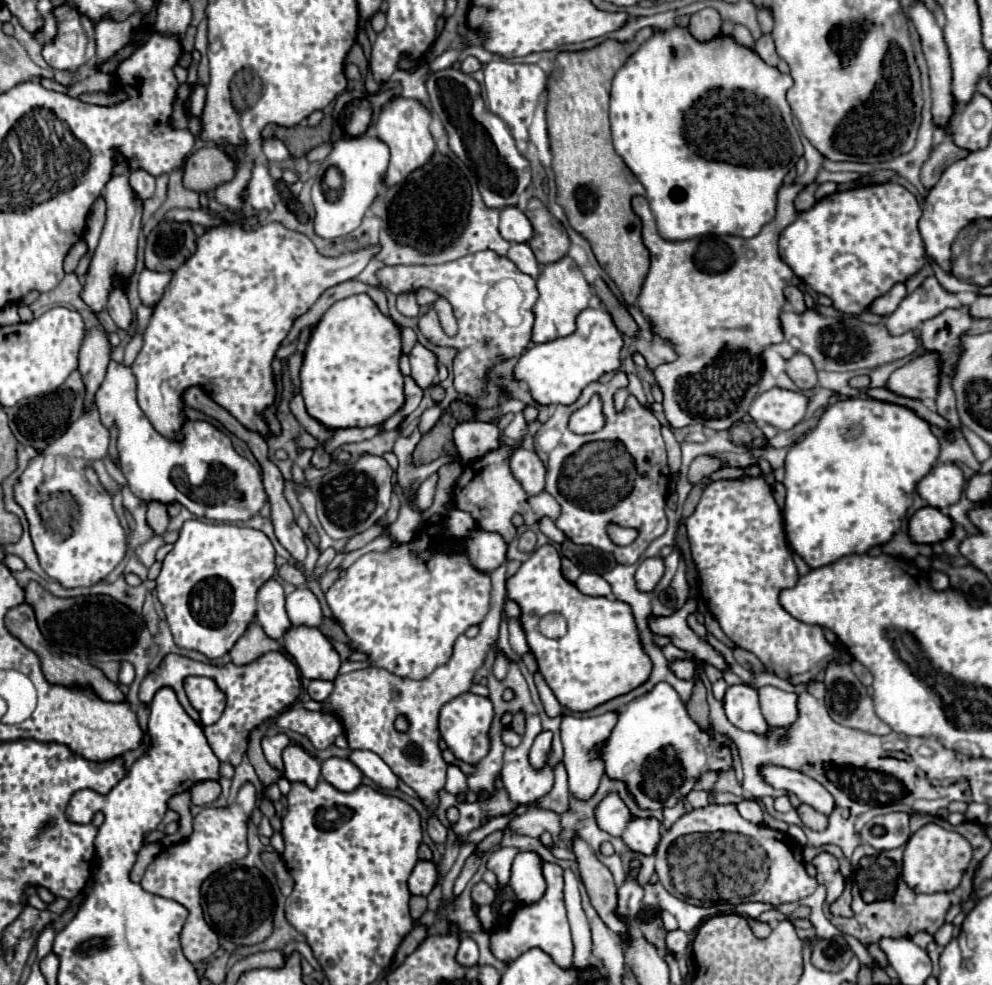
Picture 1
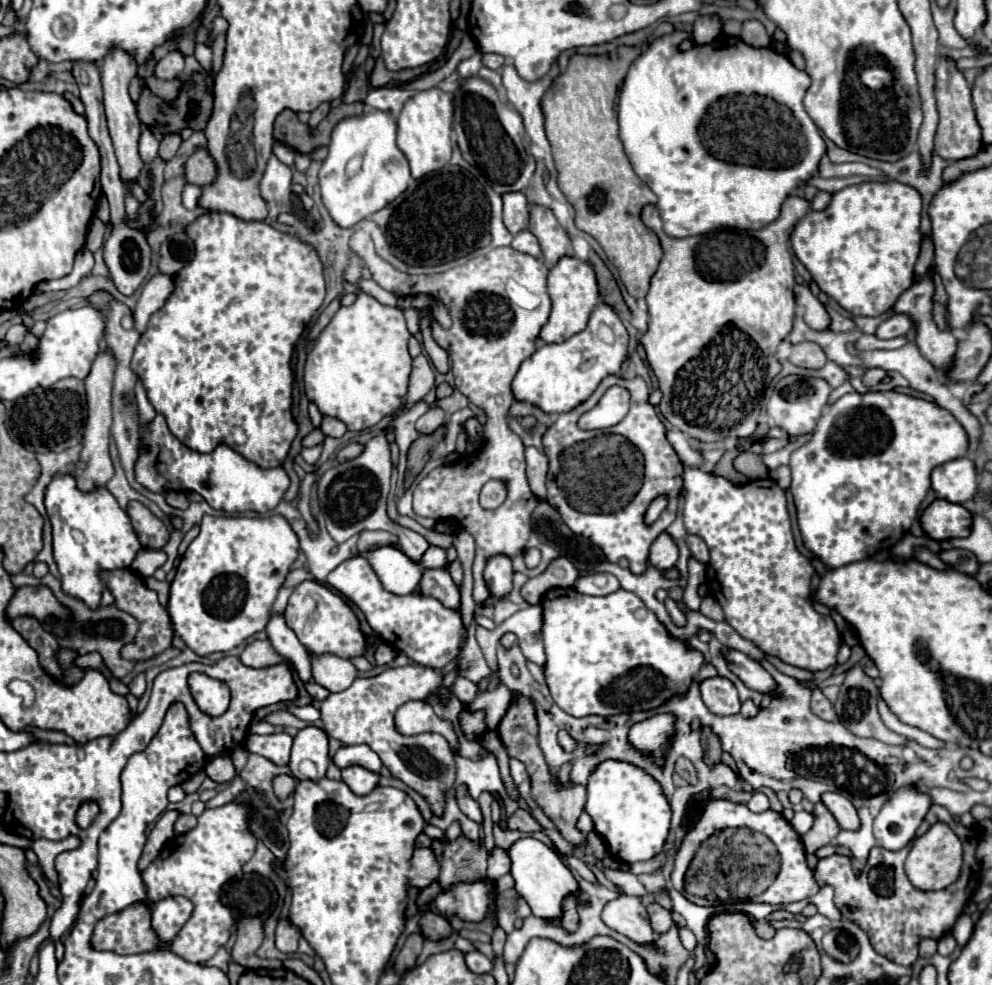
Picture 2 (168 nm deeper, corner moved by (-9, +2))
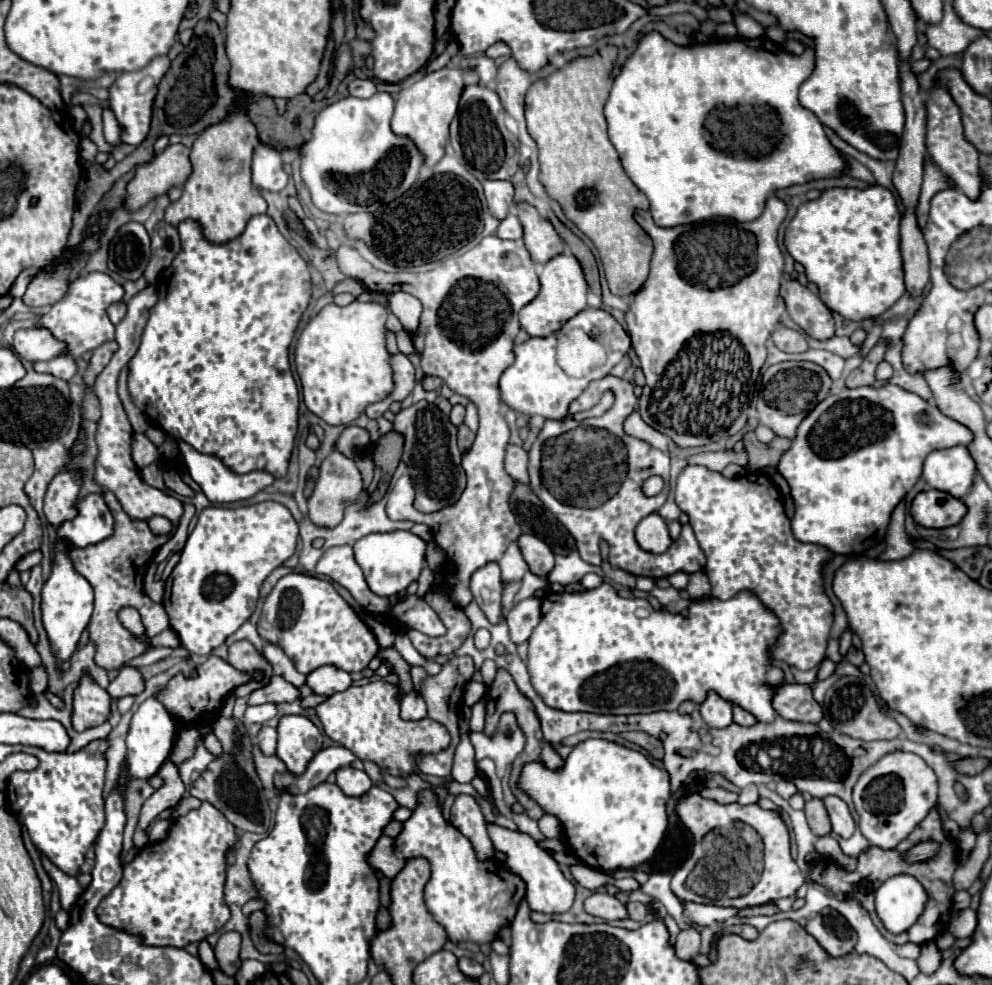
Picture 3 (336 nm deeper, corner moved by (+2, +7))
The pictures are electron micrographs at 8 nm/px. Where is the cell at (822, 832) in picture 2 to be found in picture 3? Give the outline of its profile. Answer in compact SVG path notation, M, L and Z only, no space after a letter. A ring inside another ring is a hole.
M810 799L804 807L804 813L806 813L810 829L816 835L830 835L832 833L830 819L828 819L828 813L826 813L826 807L824 807L822 799Z

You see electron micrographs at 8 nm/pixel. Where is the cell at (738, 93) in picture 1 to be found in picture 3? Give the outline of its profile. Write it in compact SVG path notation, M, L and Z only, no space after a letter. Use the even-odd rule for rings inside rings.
M656 31L644 35L642 41L638 43L638 49L630 55L630 59L624 63L620 75L614 79L604 113L606 113L606 121L608 121L610 141L620 155L626 175L648 197L654 223L660 227L676 227L676 225L684 225L684 223L704 221L710 217L730 217L736 221L754 221L764 211L764 203L770 193L792 187L792 185L802 185L806 181L842 175L846 169L844 155L830 143L830 139L824 133L824 125L818 121L818 117L812 111L804 109L798 101L798 87L802 81L806 81L810 77L812 69L814 69L814 49L812 47L808 47L802 55L796 57L768 37L740 39L740 41L738 39L718 39L718 41L710 41L710 43L694 43L688 47L680 47L680 45L674 45L672 41L664 39Z

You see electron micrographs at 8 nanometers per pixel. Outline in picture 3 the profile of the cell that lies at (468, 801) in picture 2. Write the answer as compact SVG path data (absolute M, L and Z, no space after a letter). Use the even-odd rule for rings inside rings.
M458 795L450 809L450 823L474 845L478 859L494 857L494 845L486 833L486 819L472 795Z

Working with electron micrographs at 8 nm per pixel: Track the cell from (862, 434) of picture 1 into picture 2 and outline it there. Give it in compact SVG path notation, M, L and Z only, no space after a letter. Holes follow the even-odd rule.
M889 390L889 392L865 392L865 394L851 392L851 394L845 394L833 406L829 406L827 414L821 416L821 420L817 422L817 428L813 432L813 438L805 446L797 448L791 454L791 464L789 464L789 468L791 468L791 486L789 486L789 490L791 490L793 500L795 500L797 522L799 522L799 530L801 530L805 548L809 548L827 568L839 568L839 566L869 558L879 550L889 550L891 546L895 546L909 532L909 528L911 528L911 524L913 524L913 520L917 516L917 510L919 510L919 506L921 506L921 502L923 502L923 498L925 498L925 494L929 490L929 474L931 474L931 470L935 466L939 466L939 464L945 464L949 460L965 456L965 452L967 452L967 434L965 434L965 430L961 428L961 424L947 410L939 408L935 402L905 396L905 394L899 394L899 392L893 392L893 390ZM843 416L849 416L851 424L849 424L847 430L837 430L835 424Z

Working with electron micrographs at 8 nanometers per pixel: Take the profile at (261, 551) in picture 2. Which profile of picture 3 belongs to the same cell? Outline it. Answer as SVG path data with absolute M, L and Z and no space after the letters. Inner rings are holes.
M264 501L260 505L244 505L236 509L214 505L206 507L200 513L196 529L190 533L180 561L172 571L172 595L170 603L164 603L170 617L170 627L178 633L182 647L188 653L210 655L232 633L236 633L256 609L260 585L276 567L294 555L296 541L298 525L292 513L288 513L288 509L276 501Z

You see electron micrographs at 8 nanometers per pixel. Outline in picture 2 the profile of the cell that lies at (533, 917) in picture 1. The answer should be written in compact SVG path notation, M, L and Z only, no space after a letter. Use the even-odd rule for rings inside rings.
M569 894L565 900L563 900L563 906L561 906L561 916L559 918L553 918L549 922L561 926L563 930L567 930L569 934L573 934L577 928L579 928L579 912L577 912L577 898L573 894Z

